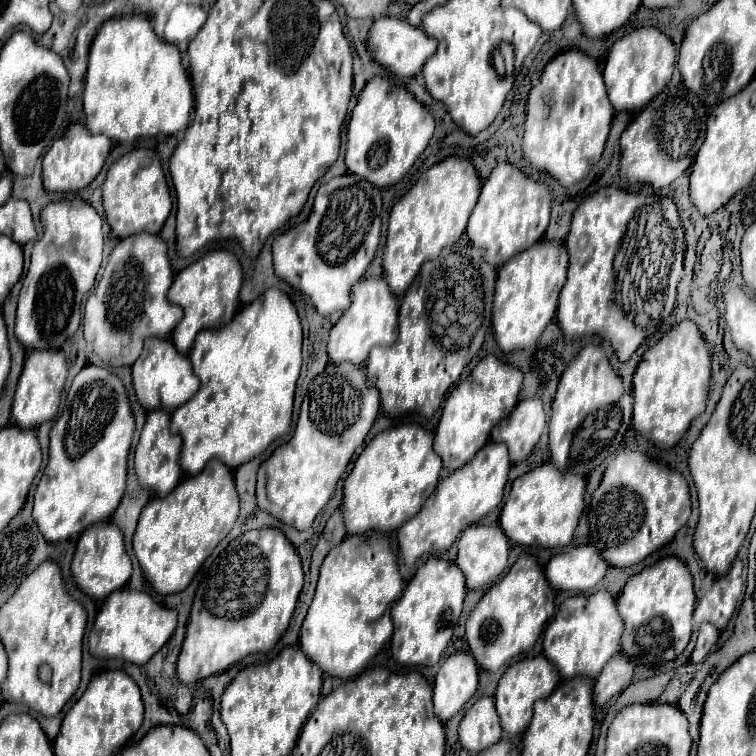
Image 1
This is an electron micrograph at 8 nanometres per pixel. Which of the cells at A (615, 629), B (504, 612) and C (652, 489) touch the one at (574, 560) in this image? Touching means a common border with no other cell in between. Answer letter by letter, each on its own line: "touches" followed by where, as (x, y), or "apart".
A: touches (582, 592)
B: touches (548, 581)
C: touches (599, 553)

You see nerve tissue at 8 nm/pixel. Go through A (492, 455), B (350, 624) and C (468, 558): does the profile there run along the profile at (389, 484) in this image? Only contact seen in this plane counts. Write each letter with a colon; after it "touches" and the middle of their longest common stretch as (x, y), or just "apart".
A: touches (422, 505)
B: touches (368, 532)
C: apart

